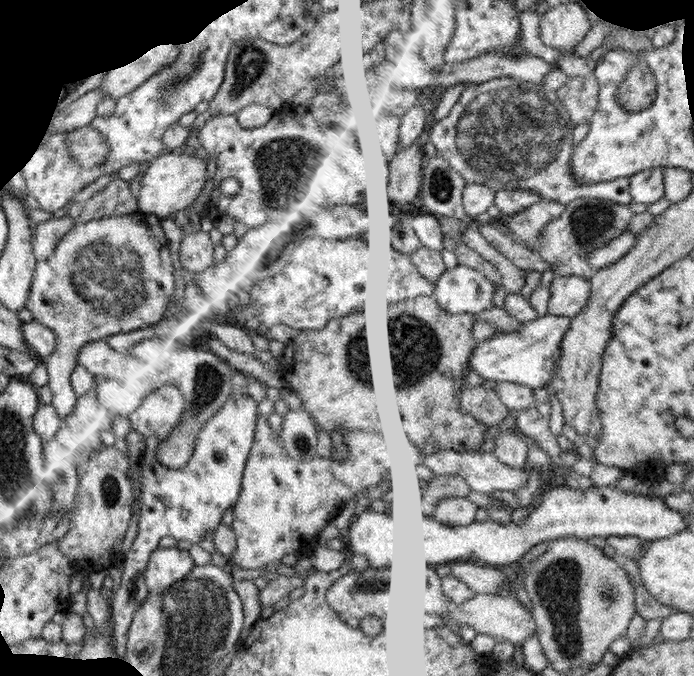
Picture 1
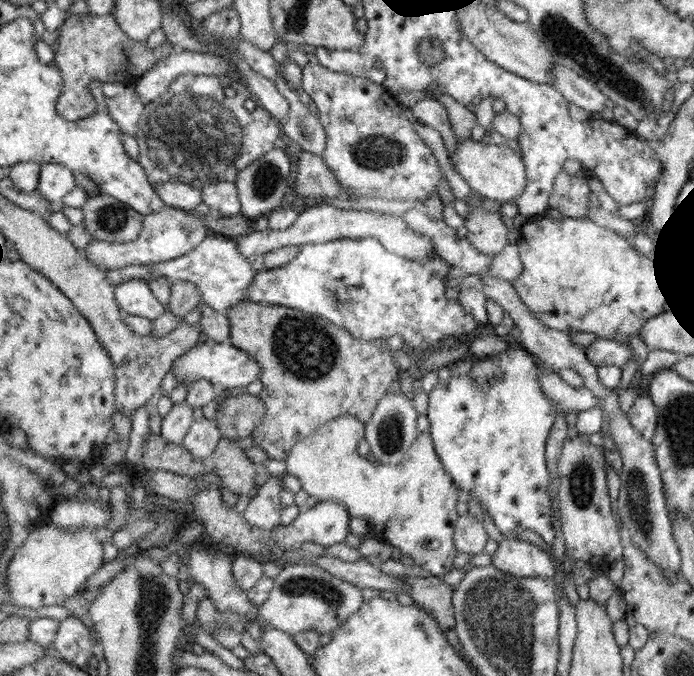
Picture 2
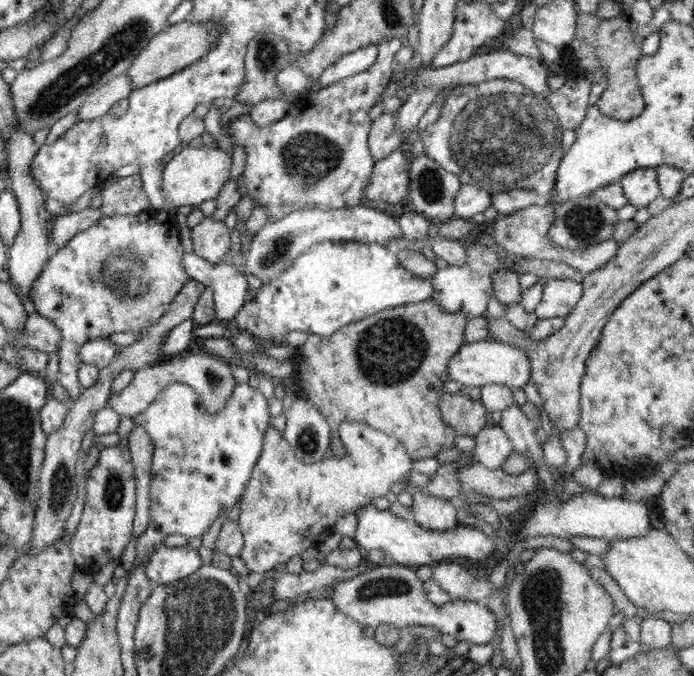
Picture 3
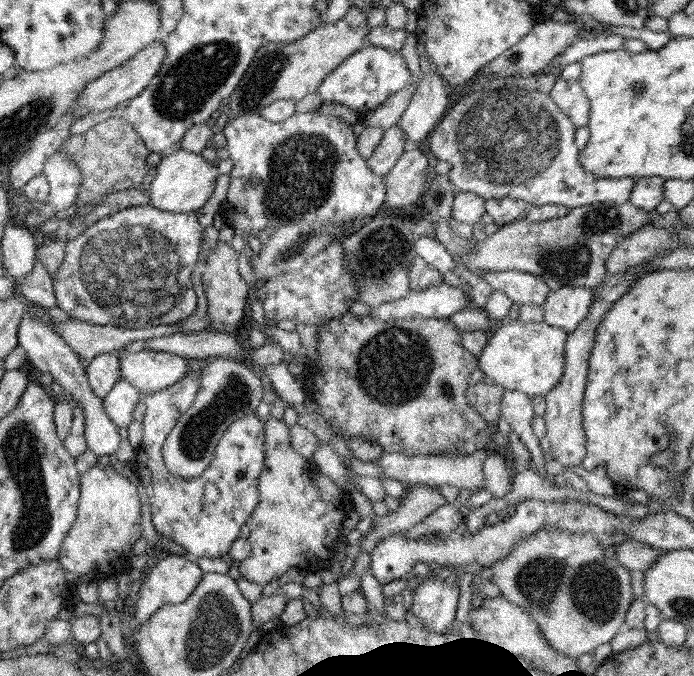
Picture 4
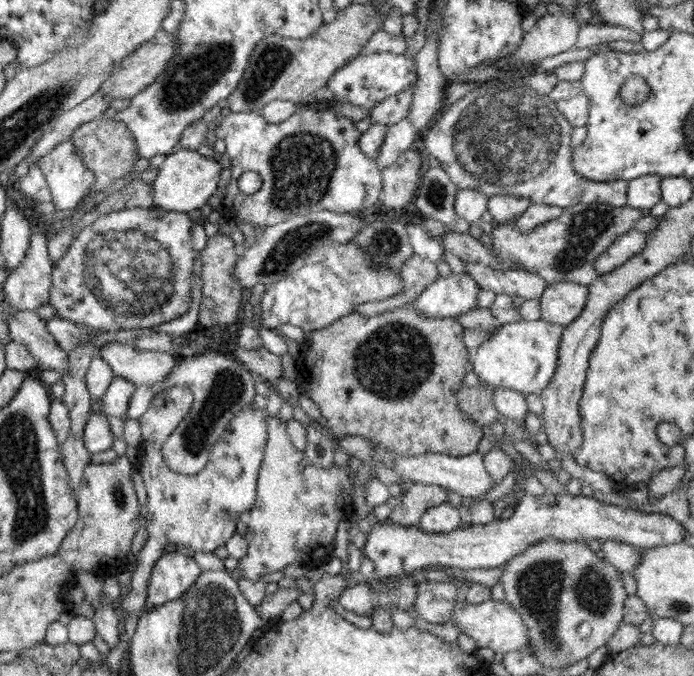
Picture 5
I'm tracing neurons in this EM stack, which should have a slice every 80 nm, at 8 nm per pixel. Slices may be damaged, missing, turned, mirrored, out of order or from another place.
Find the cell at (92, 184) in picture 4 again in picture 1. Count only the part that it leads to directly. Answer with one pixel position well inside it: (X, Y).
(86, 146)

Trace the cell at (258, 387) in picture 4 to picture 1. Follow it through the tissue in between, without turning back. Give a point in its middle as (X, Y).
(205, 382)

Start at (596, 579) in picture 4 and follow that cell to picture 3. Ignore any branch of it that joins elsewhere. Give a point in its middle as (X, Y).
(556, 611)

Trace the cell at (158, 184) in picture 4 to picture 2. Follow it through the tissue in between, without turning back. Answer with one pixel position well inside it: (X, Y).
(496, 173)

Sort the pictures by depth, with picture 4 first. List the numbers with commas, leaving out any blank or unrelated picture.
4, 5, 1, 3, 2

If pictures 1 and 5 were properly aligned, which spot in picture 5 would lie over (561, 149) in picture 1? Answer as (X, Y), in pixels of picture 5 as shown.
(555, 153)

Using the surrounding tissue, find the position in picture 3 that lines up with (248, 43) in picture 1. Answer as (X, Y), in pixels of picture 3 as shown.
(268, 38)

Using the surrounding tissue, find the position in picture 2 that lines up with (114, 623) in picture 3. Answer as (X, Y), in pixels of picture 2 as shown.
(579, 623)

